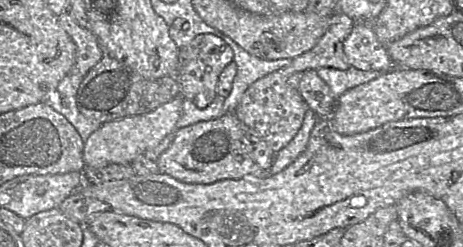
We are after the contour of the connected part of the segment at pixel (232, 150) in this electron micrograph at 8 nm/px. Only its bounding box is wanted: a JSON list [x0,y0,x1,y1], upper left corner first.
[156,111,272,184]

